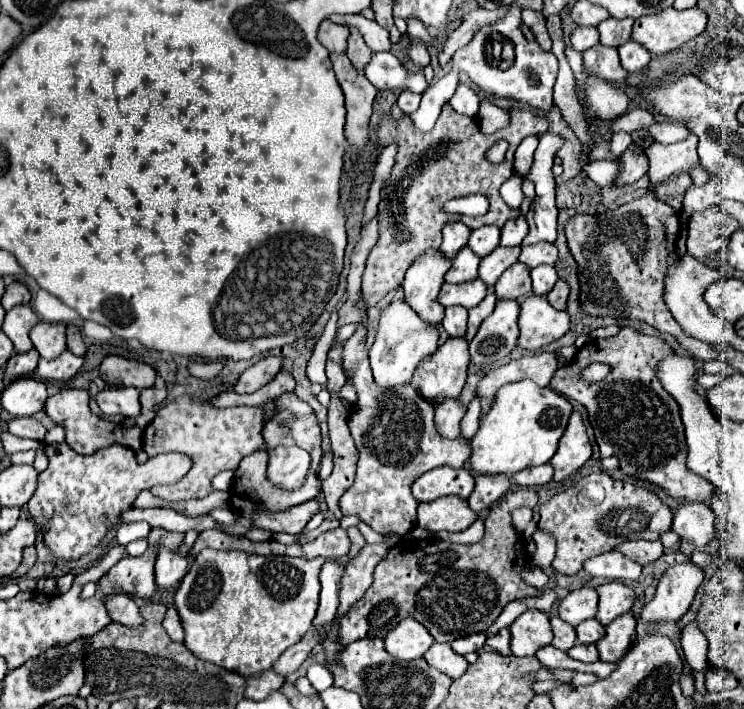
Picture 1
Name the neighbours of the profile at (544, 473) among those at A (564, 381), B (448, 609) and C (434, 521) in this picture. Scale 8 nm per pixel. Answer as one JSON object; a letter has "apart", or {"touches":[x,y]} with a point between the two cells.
{"A":"apart","B":{"touches":[529,487]},"C":"apart"}

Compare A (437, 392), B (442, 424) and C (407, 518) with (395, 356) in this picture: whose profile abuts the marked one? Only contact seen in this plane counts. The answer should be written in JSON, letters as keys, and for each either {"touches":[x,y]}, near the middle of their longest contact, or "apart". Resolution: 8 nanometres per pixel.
{"A":{"touches":[422,360]},"B":"apart","C":{"touches":[375,380]}}

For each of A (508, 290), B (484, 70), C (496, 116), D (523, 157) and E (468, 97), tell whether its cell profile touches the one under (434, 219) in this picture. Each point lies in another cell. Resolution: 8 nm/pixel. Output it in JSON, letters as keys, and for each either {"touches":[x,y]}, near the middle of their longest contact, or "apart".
{"A":"apart","B":{"touches":[535,109]},"C":{"touches":[494,131]},"D":{"touches":[517,147]},"E":{"touches":[459,112]}}

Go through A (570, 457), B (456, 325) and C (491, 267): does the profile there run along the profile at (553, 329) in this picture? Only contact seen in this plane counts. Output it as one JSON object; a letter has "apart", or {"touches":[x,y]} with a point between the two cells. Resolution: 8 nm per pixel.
{"A":"apart","B":"apart","C":"apart"}

